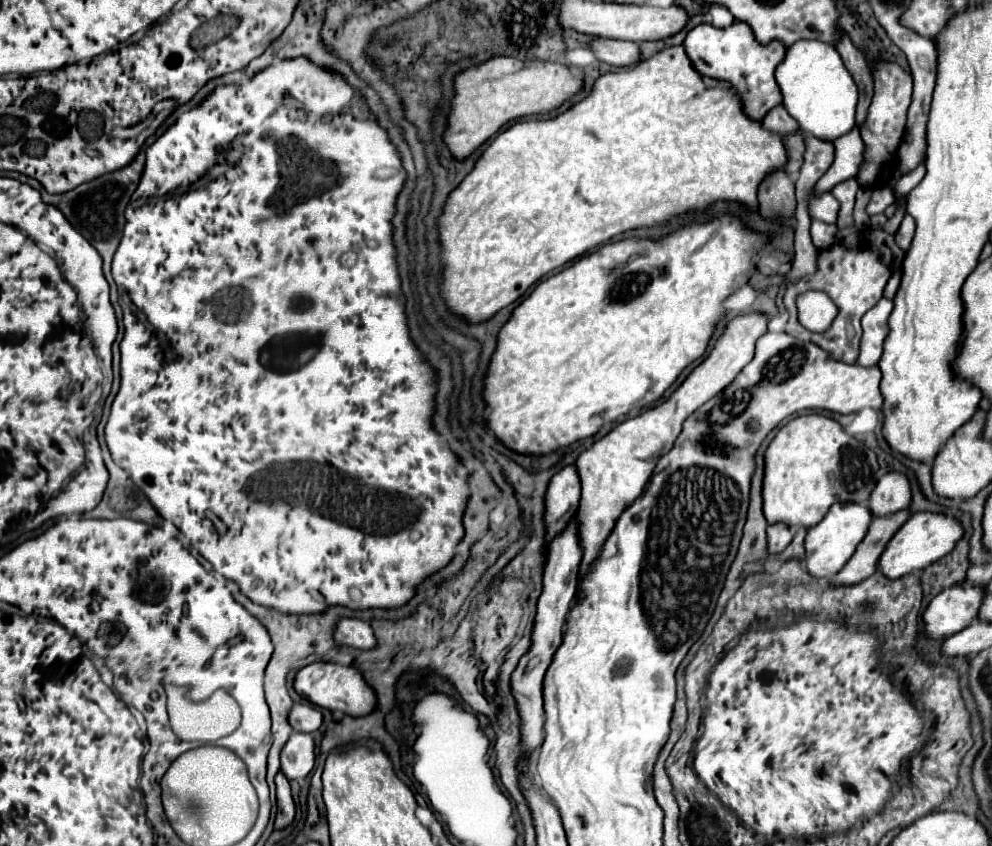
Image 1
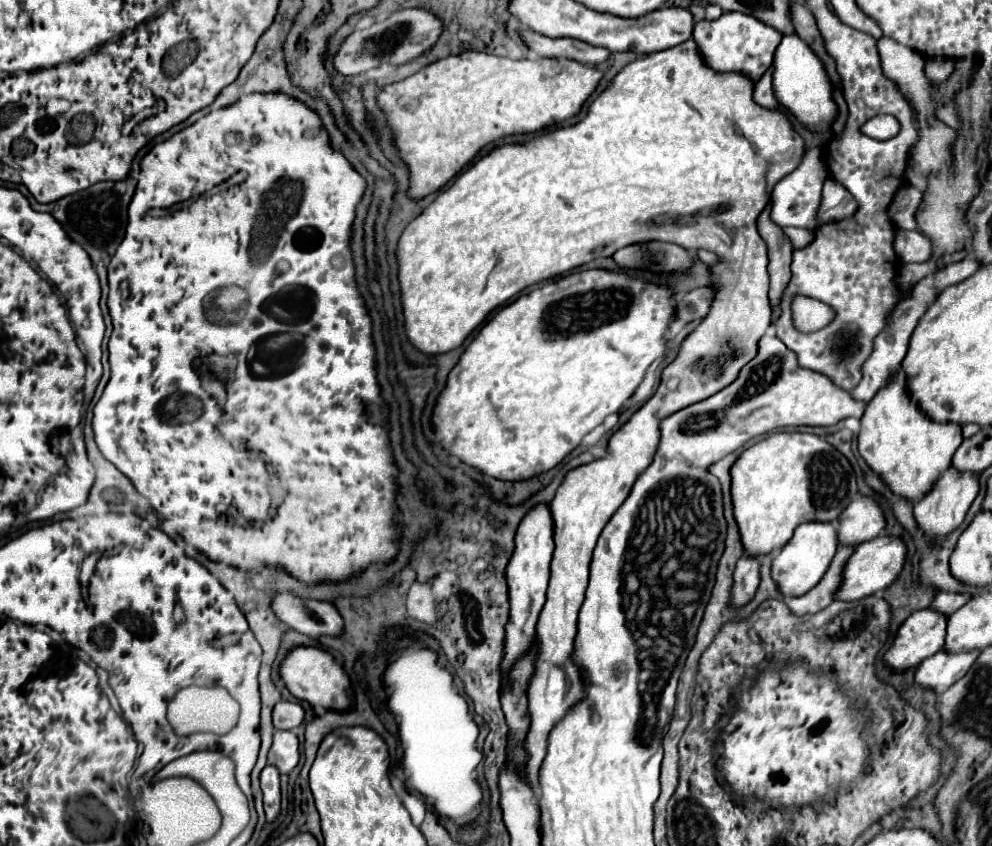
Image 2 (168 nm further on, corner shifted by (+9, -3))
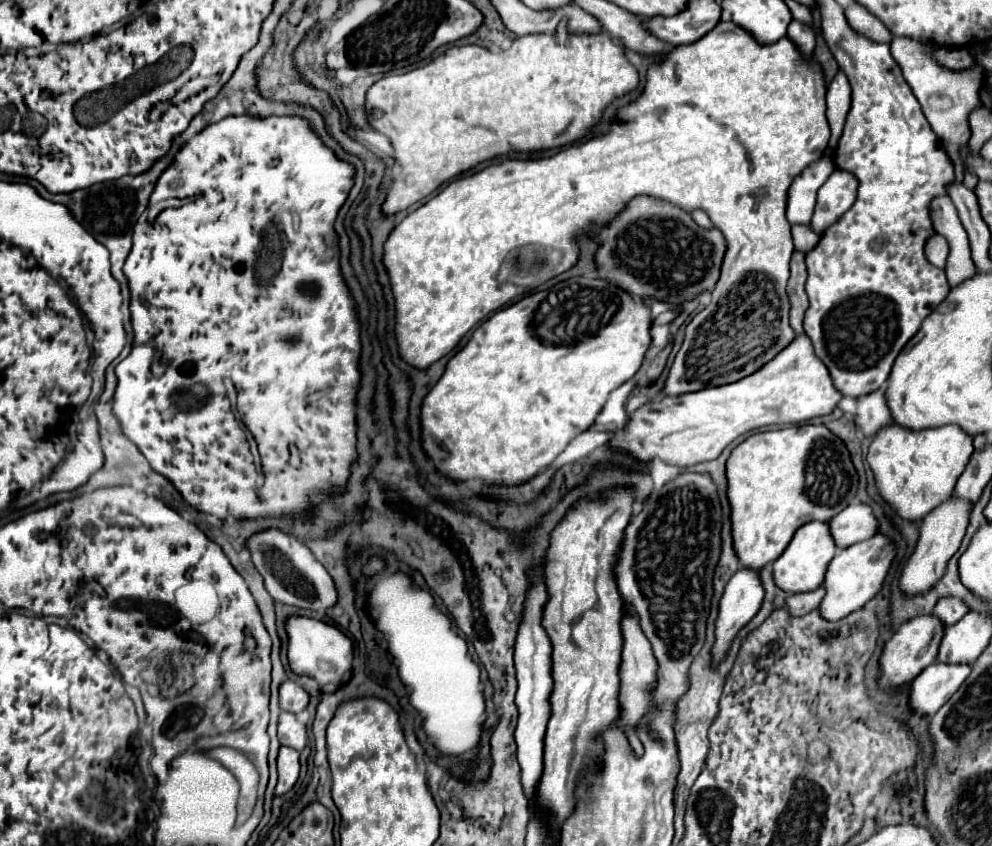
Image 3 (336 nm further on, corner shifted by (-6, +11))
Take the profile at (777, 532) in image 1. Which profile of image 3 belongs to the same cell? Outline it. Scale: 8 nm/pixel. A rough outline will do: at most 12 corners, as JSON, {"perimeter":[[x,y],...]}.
{"perimeter":[[739,569],[725,585],[715,619],[711,665],[725,659],[739,629],[759,611],[757,571]]}

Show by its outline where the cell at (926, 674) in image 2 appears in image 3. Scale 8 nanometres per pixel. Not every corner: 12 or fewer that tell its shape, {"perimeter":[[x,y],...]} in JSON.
{"perimeter":[[929,665],[913,683],[909,709],[933,717],[971,673]]}

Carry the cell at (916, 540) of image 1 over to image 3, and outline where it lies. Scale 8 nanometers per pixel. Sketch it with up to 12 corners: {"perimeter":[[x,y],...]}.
{"perimeter":[[885,535],[837,551],[819,613],[839,621],[881,591]]}

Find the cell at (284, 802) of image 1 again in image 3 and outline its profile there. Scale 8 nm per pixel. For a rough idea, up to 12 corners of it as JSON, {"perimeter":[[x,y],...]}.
{"perimeter":[[281,747],[277,757],[279,781],[283,795],[299,777],[299,751]]}

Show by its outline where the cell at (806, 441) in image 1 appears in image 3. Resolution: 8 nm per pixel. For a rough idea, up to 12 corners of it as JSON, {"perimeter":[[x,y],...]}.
{"perimeter":[[825,425],[763,431],[725,465],[739,565],[761,571],[857,493]]}

